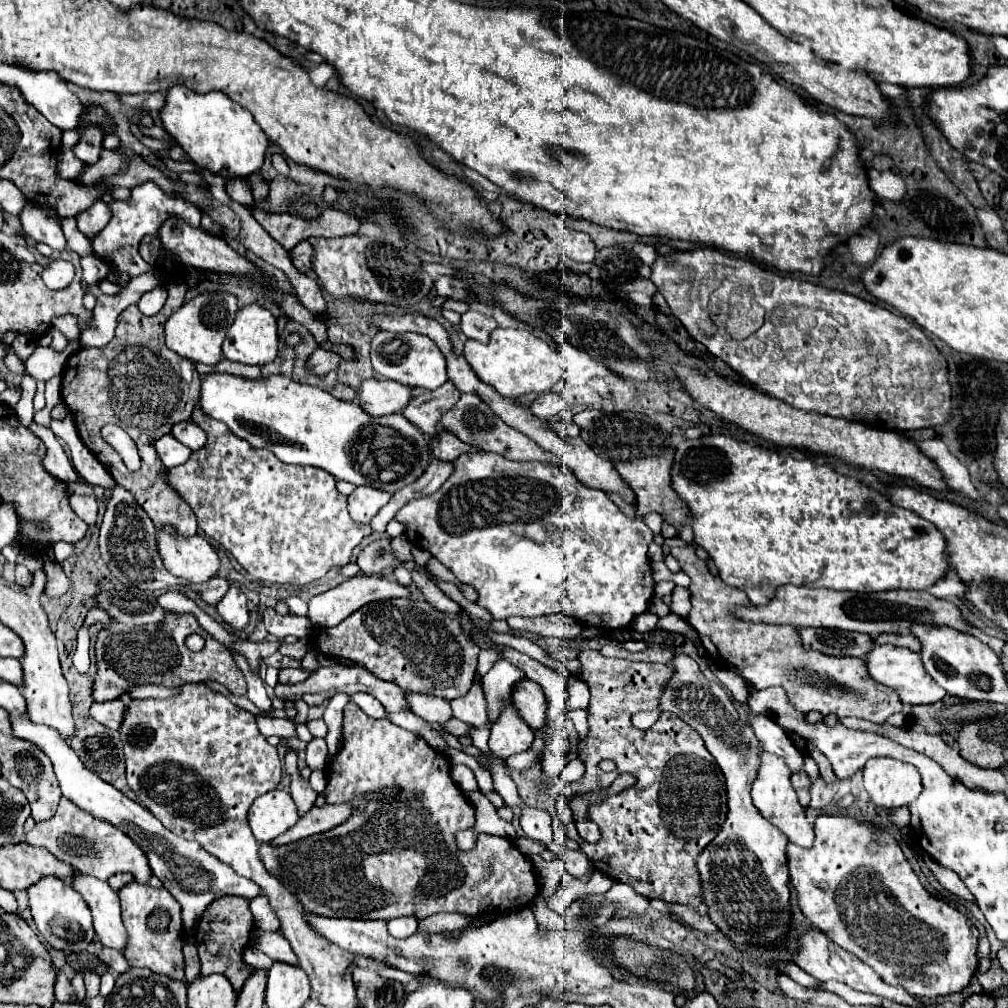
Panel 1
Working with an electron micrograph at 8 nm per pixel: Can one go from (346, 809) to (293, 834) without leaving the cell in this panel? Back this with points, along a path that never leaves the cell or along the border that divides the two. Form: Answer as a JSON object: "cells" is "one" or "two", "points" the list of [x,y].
{"cells":"one","points":[[312,828]]}

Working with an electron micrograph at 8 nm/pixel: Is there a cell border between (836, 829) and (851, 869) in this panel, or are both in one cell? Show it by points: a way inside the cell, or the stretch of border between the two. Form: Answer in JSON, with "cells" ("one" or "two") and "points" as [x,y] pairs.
{"cells":"one","points":[[857,856]]}

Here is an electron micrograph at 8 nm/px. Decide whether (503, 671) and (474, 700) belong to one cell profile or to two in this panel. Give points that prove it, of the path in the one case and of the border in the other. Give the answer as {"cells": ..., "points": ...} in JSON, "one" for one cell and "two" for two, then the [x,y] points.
{"cells":"two","points":[[480,678],[481,685],[483,686],[484,698],[487,702],[488,726]]}

